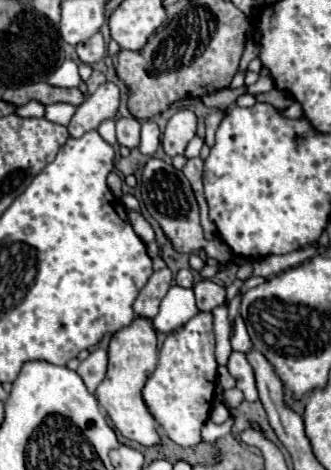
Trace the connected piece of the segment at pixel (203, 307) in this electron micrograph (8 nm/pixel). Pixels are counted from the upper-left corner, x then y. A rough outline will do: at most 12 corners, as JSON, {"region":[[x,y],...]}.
{"region":[[210,279],[194,285],[200,311],[224,305],[226,289]]}

